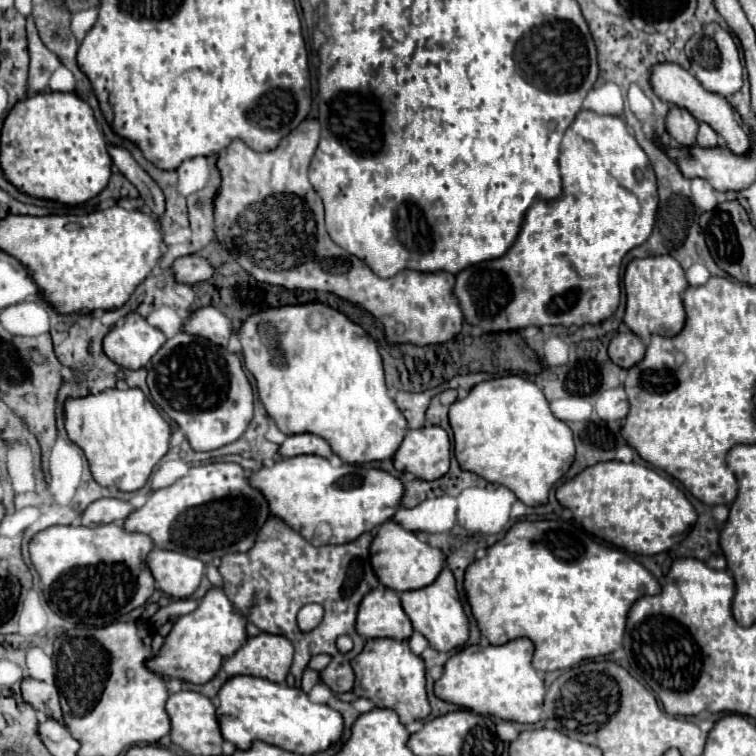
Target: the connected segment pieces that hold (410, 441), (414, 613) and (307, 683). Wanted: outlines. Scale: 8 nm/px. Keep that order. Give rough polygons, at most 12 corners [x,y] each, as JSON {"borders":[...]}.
{"borders":[[[409,430],[393,456],[421,480],[449,470],[449,434]],[[447,566],[401,606],[431,648],[469,640],[469,618]],[[307,668],[301,682],[303,692],[311,692],[319,682],[319,672]]]}

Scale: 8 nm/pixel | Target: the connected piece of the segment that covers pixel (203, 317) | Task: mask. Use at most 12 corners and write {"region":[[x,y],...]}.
{"region":[[217,308],[193,312],[183,330],[225,348],[233,322]]}

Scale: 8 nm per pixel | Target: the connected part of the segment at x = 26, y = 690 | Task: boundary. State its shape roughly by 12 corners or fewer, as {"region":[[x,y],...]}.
{"region":[[25,678],[21,694],[47,718],[65,724],[55,684]]}

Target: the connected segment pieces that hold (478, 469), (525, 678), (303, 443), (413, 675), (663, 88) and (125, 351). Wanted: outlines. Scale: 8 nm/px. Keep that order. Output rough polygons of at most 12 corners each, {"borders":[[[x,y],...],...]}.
{"borders":[[[521,376],[449,410],[463,470],[543,506],[571,428]],[[527,638],[467,646],[435,694],[535,724],[547,686]],[[291,434],[279,446],[281,458],[317,454],[331,458],[329,444],[315,434]],[[367,640],[355,696],[429,716],[425,662],[407,640]],[[655,66],[661,100],[709,124],[731,152],[747,154],[747,130],[723,96],[681,66]],[[131,312],[109,330],[103,352],[141,370],[165,344],[161,330]]]}

